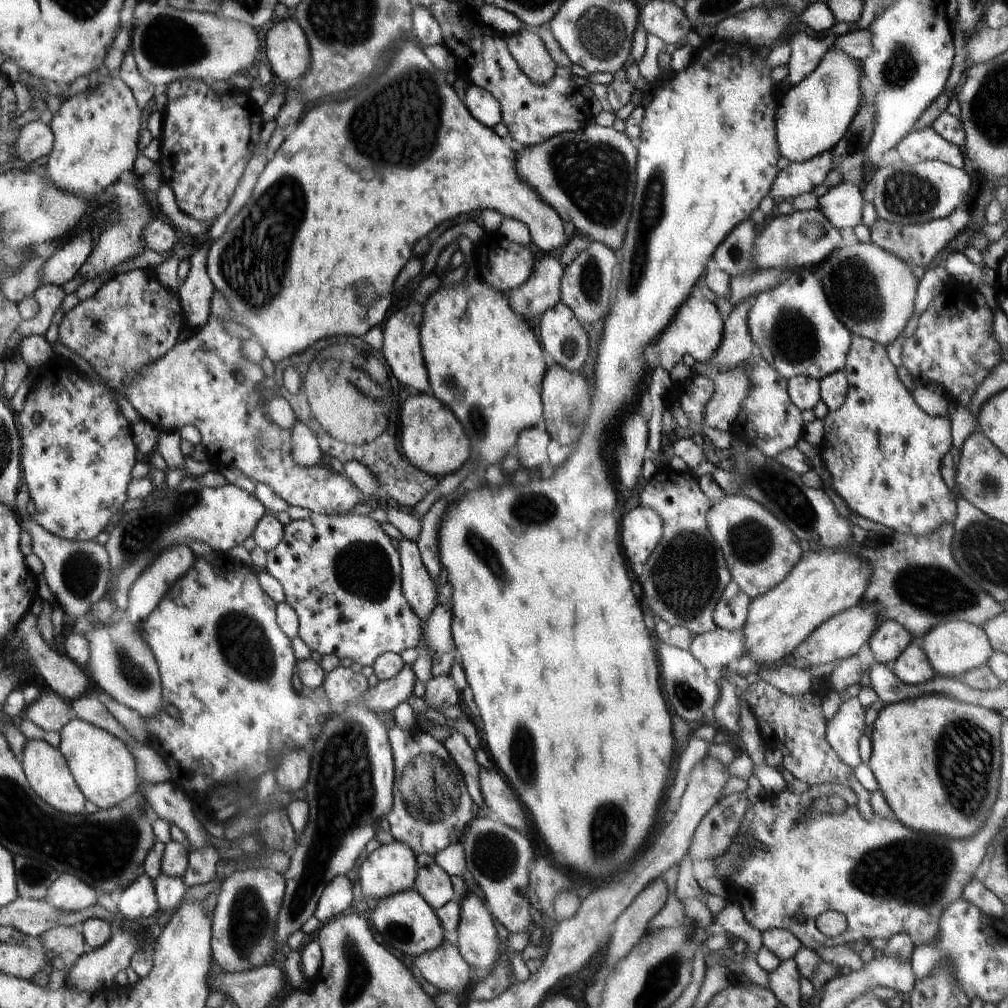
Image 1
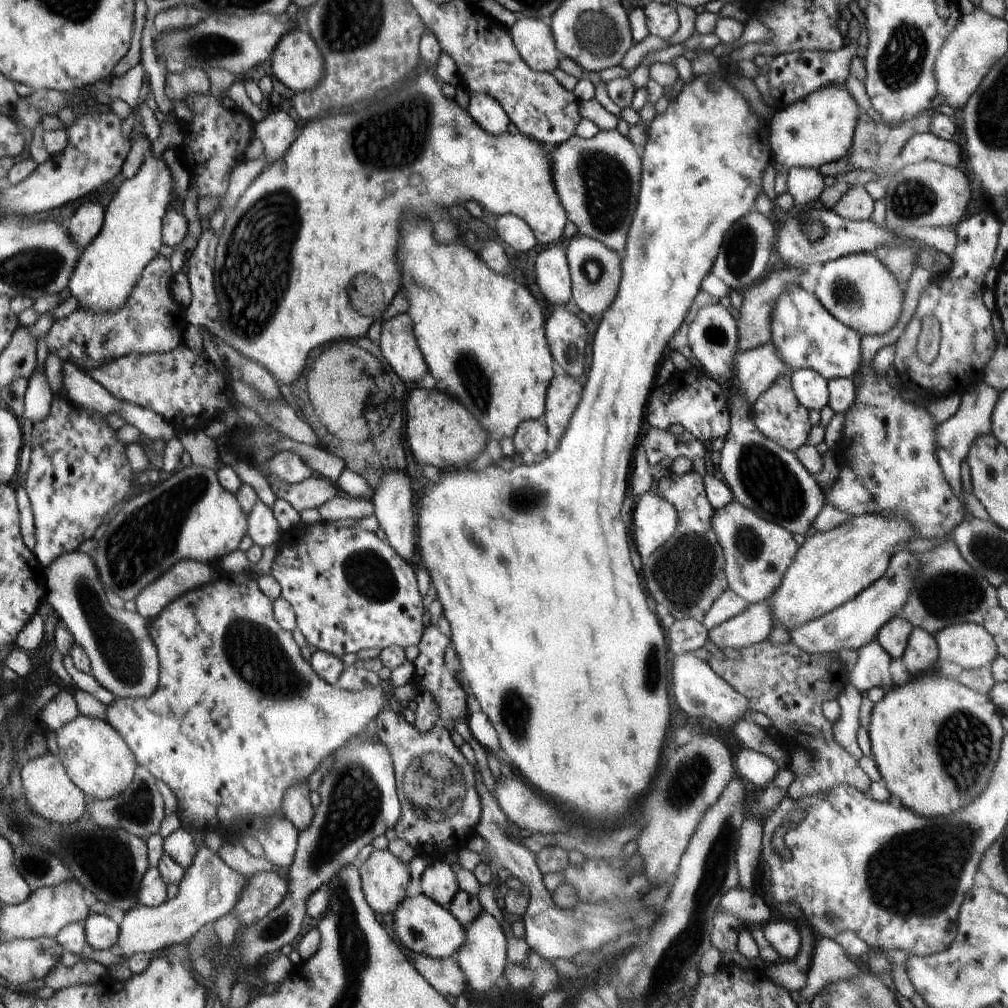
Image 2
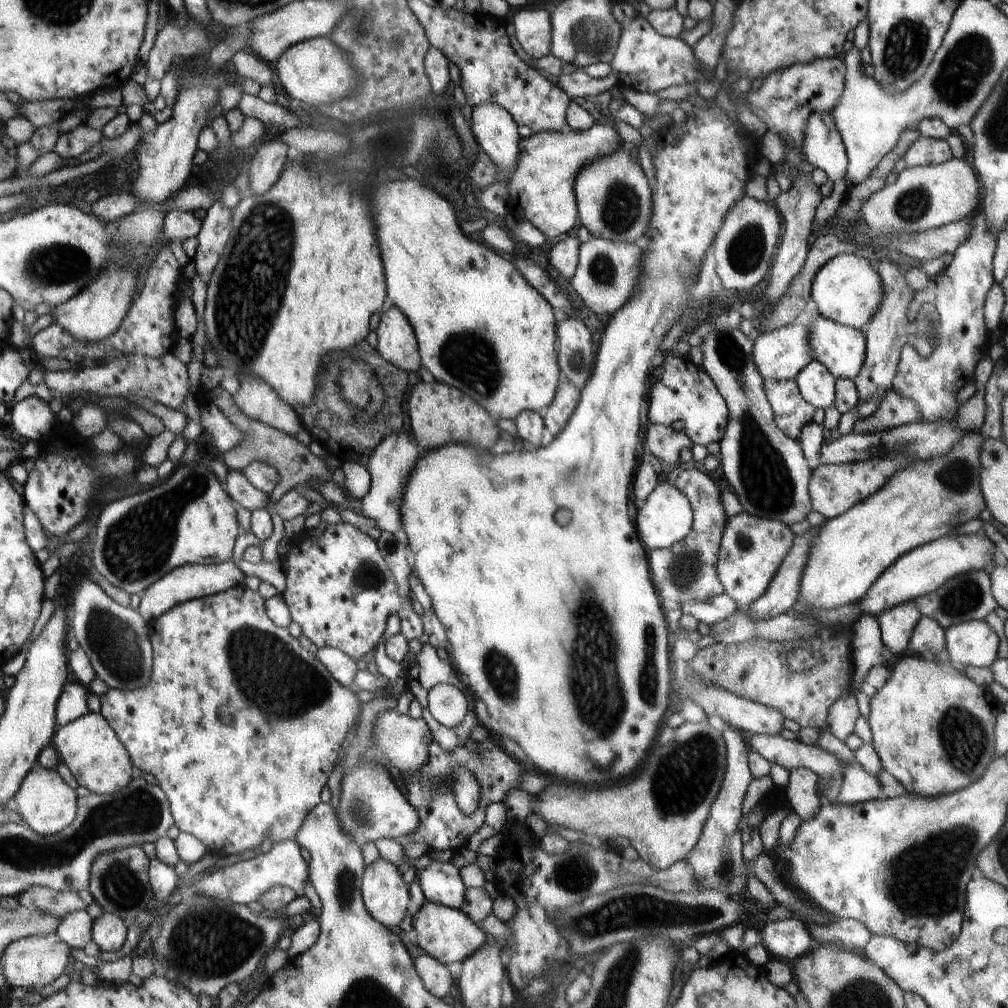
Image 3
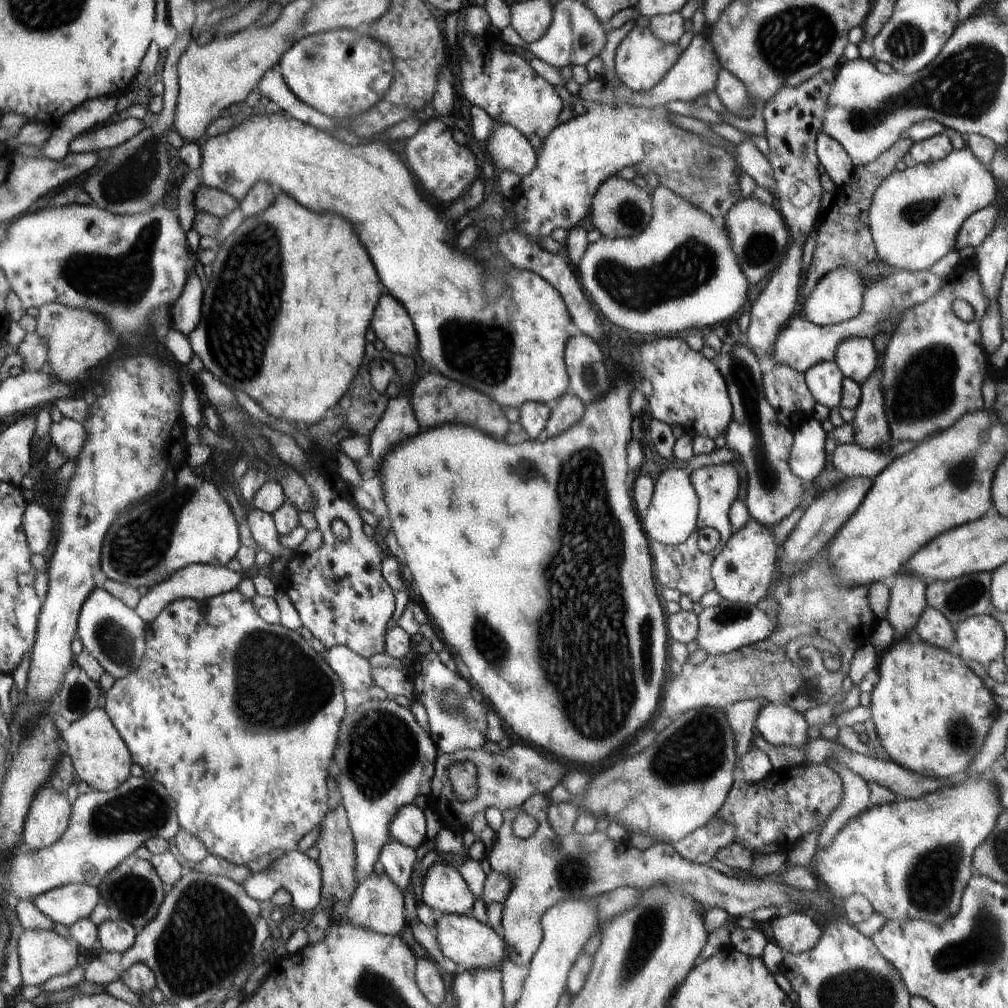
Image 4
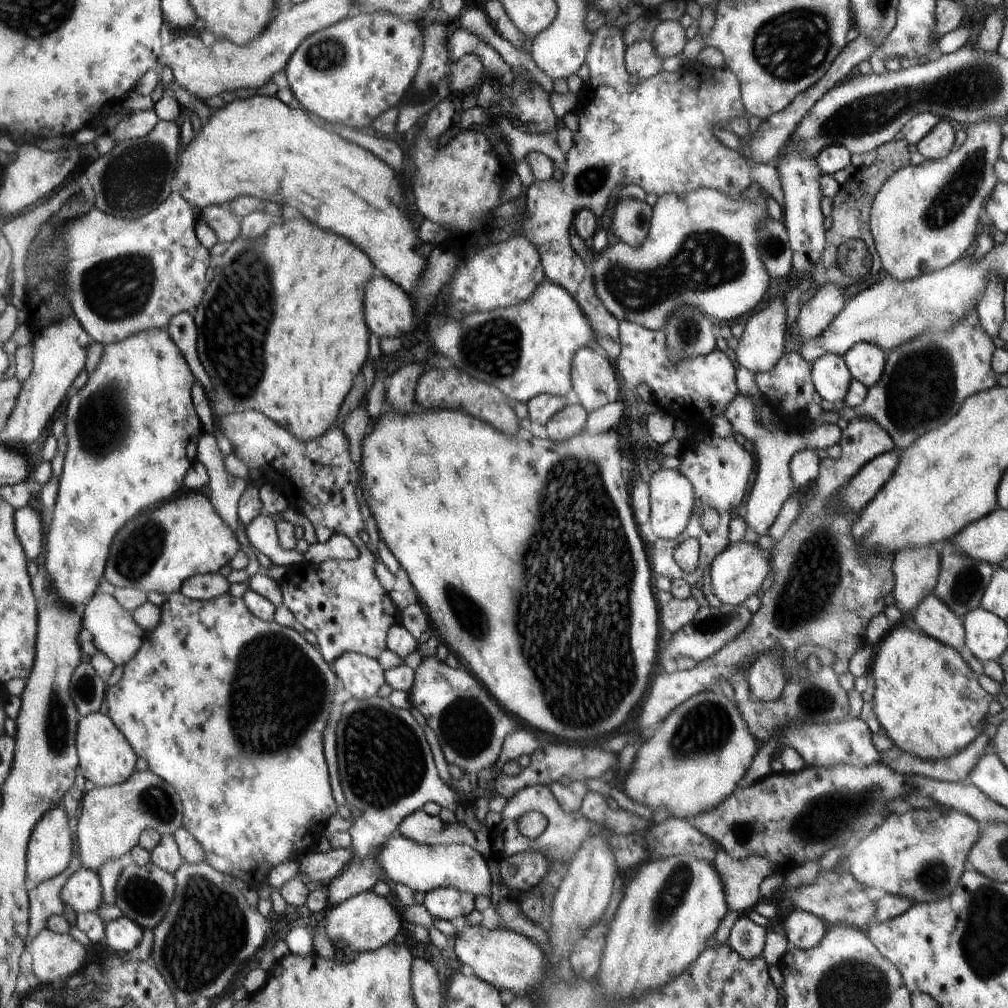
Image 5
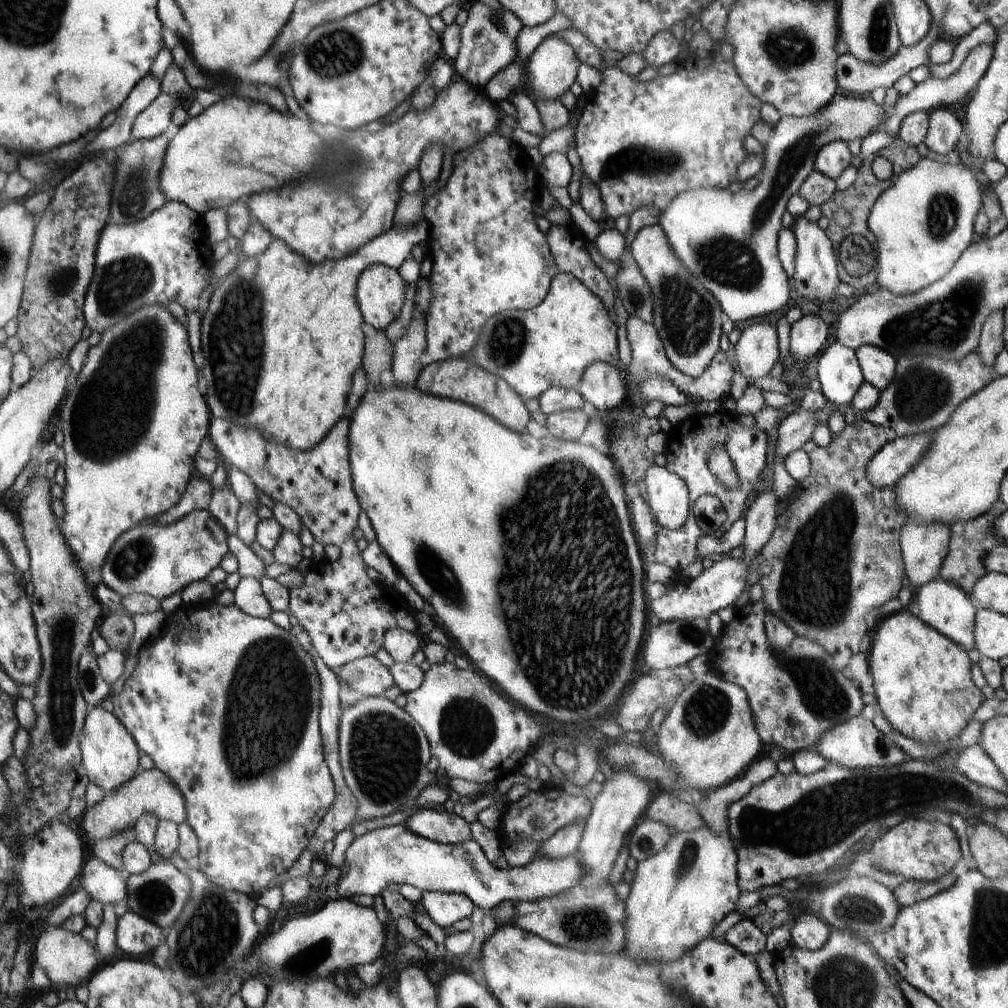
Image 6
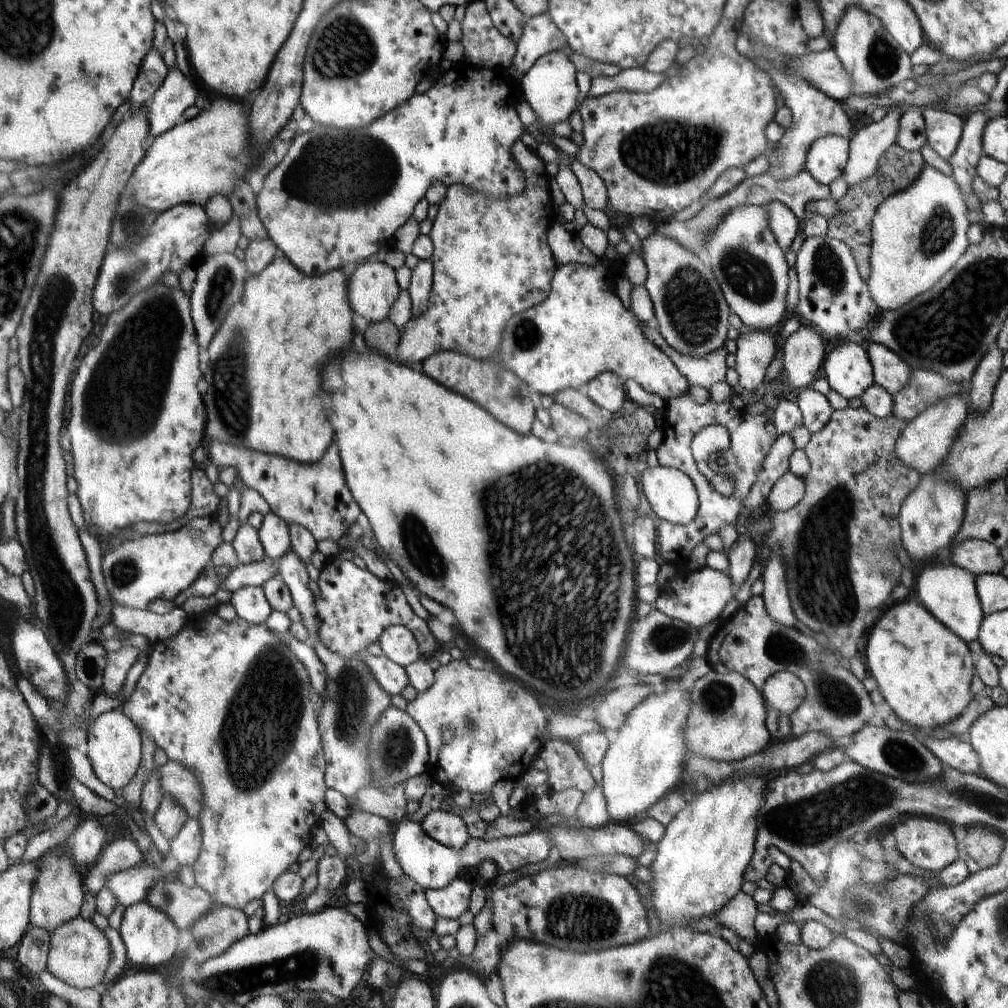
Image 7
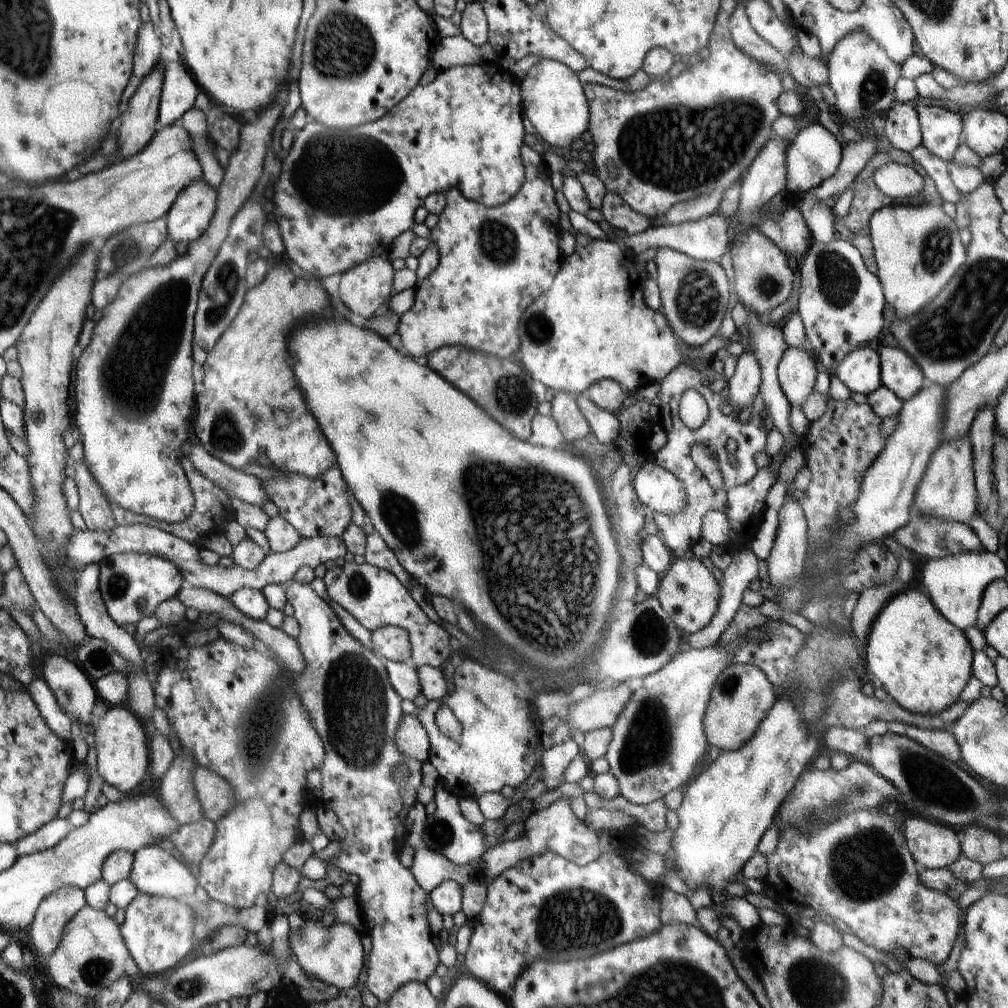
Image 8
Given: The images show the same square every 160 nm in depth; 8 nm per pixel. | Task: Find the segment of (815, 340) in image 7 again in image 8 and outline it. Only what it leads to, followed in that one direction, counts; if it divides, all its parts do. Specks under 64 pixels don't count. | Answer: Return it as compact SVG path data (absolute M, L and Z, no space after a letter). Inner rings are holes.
M788 347L782 355L777 366L777 377L781 389L784 391L785 397L791 405L796 405L801 408L802 403L805 402L806 398L814 390L818 374L816 371L817 359L815 358L816 356L813 357L811 352L804 347Z

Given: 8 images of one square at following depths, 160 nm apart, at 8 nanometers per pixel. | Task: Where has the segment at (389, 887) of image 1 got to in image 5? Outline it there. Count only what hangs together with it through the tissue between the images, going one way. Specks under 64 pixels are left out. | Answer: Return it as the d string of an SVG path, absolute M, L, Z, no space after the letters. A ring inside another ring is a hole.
M374 891L361 892L348 900L342 901L337 907L324 914L326 917L326 934L331 940L344 940L349 945L349 951L357 953L373 951L383 944L394 941L400 932L404 920L390 898L383 897Z

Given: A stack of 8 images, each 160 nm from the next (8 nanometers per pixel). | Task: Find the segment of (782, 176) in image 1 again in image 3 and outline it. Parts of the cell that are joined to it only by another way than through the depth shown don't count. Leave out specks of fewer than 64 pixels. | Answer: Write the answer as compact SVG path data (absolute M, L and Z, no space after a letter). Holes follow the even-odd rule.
M804 176L793 182L788 195L781 192L780 196L774 200L775 208L784 216L786 230L784 230L780 245L775 252L776 261L772 266L770 278L768 279L769 282L764 291L768 304L777 303L777 300L786 292L792 280L795 279L796 274L801 271L812 238L815 236L812 233L814 228L814 212L822 199L823 196L820 193L820 188L813 183L810 176Z

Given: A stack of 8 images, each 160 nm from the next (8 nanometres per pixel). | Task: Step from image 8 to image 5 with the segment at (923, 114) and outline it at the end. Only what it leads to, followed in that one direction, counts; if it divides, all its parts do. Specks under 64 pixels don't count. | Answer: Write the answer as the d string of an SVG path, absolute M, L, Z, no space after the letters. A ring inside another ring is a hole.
M940 119L915 148L925 160L935 161L946 158L952 152L956 141L954 126L946 119Z

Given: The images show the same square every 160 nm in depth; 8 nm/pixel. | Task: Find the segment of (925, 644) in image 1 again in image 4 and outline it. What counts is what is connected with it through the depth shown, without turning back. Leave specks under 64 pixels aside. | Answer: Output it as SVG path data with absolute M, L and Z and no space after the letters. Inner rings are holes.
M974 615L954 625L959 656L963 661L988 666L1001 658L1005 644L1002 624L988 615Z

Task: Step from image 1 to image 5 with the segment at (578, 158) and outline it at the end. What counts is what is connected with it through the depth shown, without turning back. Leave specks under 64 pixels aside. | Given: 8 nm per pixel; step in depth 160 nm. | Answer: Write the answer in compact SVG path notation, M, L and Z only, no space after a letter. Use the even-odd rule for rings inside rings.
M624 197L617 202L612 219L612 231L609 231L614 239L637 247L642 241L645 242L646 235L651 227L653 208L647 201L639 201L632 197Z

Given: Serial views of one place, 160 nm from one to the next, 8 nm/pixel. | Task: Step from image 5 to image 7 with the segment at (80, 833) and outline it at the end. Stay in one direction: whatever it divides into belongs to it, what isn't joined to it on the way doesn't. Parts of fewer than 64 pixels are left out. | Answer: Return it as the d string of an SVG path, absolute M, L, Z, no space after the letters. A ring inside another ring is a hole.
M168 761L157 770L159 783L164 795L173 797L189 816L197 819L201 811L201 785L197 777L183 764L176 761Z

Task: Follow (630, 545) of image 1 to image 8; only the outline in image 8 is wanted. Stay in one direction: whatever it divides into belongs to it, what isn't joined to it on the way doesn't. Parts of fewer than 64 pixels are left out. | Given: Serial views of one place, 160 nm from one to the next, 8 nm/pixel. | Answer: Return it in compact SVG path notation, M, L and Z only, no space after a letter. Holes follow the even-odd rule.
M655 462L644 463L633 483L638 498L656 513L677 515L687 507L687 494L679 478Z

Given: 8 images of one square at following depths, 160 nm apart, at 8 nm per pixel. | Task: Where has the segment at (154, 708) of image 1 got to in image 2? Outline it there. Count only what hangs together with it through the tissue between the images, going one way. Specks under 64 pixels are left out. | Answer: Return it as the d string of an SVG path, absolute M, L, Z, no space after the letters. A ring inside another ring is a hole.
M78 550L69 552L50 563L45 569L45 600L58 614L60 625L70 630L76 645L80 645L88 655L90 675L106 690L119 699L148 698L154 694L159 683L159 658L154 641L149 635L149 622L137 612L115 609L107 601L106 588L99 577L91 555Z

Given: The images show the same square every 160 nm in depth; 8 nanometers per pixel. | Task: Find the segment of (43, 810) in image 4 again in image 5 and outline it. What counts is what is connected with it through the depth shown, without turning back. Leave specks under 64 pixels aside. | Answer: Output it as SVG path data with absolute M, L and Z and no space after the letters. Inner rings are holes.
M62 804L49 808L34 825L26 853L27 878L29 886L50 880L64 872L72 858L72 818Z

